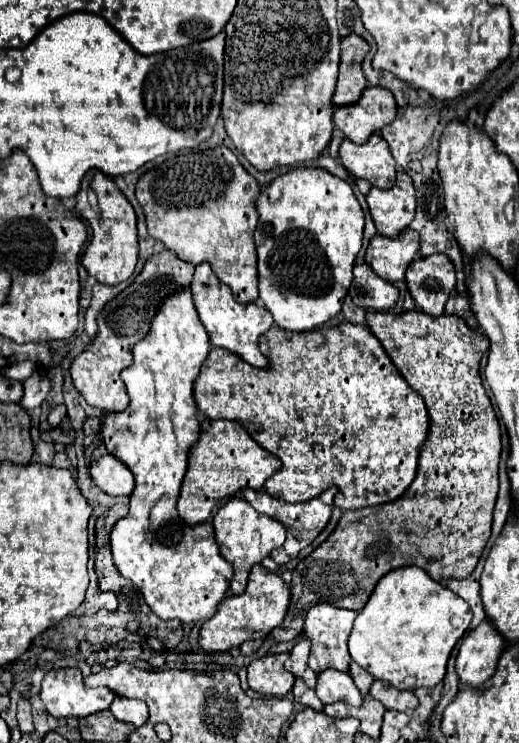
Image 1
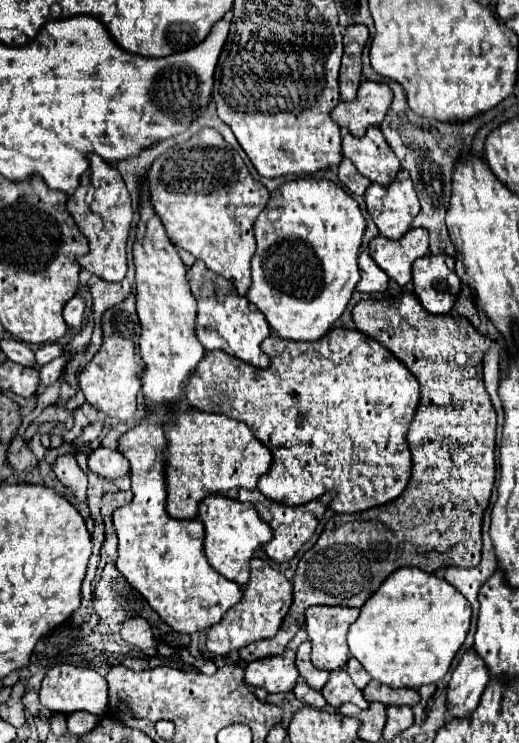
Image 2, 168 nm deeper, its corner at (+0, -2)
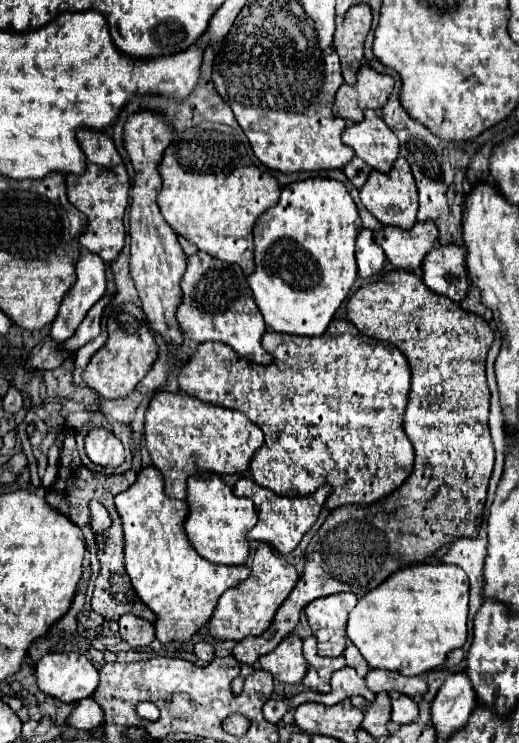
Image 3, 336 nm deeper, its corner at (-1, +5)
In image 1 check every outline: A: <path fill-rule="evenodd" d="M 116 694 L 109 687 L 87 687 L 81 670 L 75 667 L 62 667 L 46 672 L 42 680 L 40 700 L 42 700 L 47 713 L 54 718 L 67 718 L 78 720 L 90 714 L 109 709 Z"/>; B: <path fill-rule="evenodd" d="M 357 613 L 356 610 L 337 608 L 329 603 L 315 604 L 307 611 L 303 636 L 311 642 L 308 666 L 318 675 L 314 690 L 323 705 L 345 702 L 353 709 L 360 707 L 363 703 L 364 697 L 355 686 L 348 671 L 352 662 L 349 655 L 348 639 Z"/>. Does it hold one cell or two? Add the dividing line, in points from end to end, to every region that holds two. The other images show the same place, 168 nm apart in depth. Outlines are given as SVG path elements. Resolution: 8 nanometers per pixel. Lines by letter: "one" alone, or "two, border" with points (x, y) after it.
A: one
B: two, border (347, 671), (328, 667), (323, 669), (318, 675)

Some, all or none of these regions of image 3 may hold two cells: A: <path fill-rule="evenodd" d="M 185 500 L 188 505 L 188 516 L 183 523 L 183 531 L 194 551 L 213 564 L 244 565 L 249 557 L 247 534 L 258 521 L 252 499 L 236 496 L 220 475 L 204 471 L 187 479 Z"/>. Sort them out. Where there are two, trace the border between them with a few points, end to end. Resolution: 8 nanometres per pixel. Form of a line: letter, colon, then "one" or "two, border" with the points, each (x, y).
A: one

